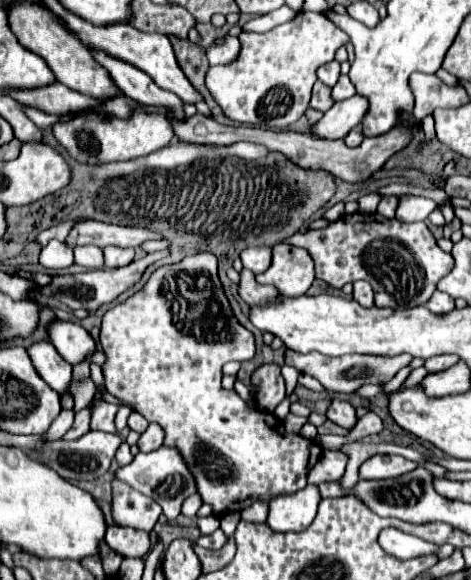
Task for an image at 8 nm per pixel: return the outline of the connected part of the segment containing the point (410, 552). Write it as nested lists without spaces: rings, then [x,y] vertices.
[[[388,527],[388,529],[382,529],[380,535],[378,535],[378,543],[380,547],[396,557],[396,559],[412,559],[412,557],[418,557],[418,555],[435,554],[439,560],[449,557],[455,550],[450,544],[444,544],[438,546],[428,541],[422,541],[414,535],[408,535],[404,531],[398,531],[394,527]]]

